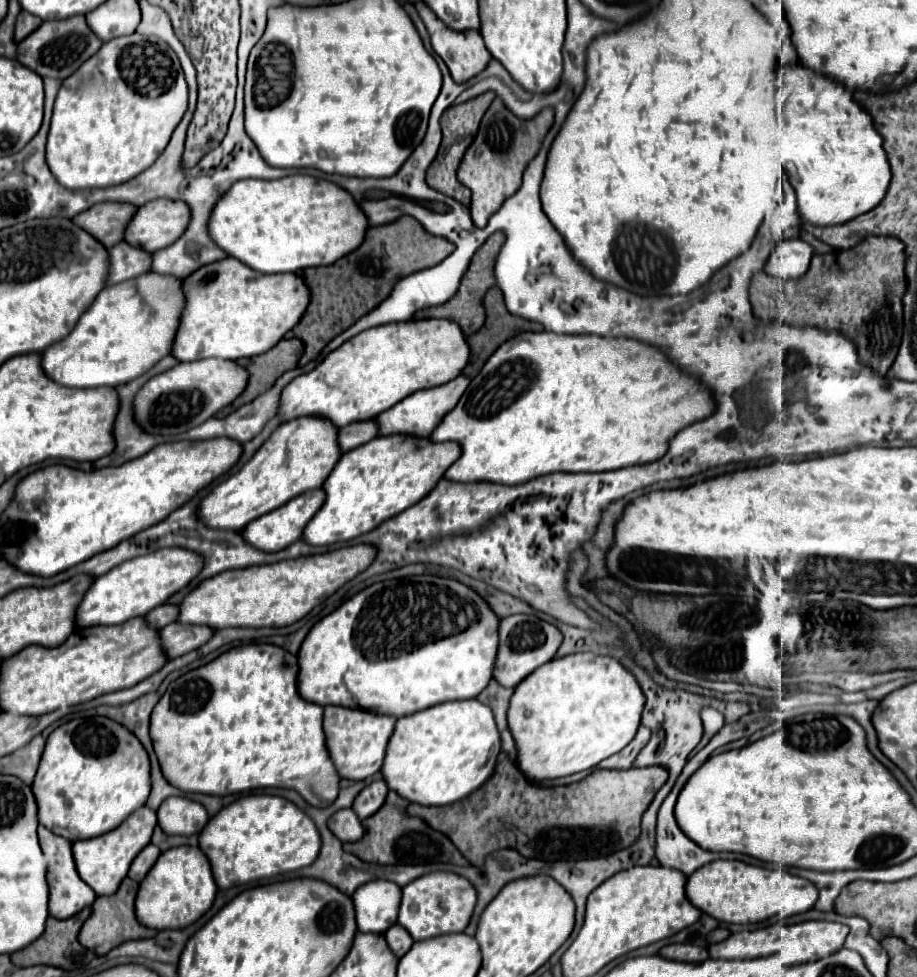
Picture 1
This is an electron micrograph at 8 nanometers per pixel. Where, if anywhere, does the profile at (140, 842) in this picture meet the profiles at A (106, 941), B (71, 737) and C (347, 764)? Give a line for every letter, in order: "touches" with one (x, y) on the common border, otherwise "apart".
A: touches (109, 895)
B: touches (112, 830)
C: apart

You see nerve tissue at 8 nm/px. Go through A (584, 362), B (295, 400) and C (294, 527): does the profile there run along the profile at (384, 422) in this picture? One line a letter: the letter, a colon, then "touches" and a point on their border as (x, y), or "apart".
A: touches (451, 409)
B: touches (413, 393)
C: apart

